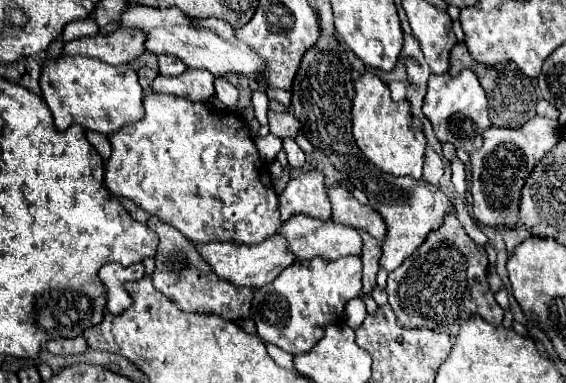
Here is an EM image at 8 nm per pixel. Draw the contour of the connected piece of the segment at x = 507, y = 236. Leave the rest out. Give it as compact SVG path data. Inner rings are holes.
M520 226L520 228L500 228L498 232L504 238L504 244L506 244L508 252L512 252L522 240L526 240L526 238L532 236L532 232L528 232L526 226Z

